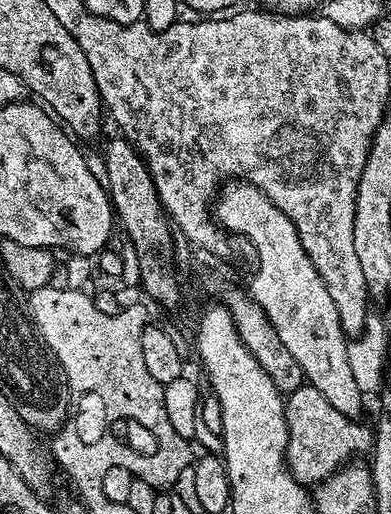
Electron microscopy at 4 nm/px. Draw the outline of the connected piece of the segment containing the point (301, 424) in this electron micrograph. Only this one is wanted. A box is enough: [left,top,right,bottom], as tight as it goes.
[283,383,372,487]

